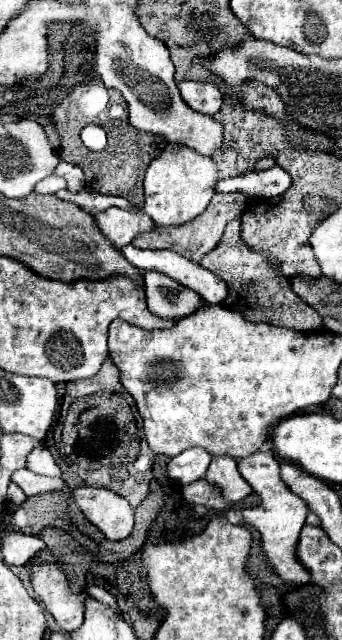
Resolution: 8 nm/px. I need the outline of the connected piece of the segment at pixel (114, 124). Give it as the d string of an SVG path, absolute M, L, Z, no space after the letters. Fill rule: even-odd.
M94 78L78 88L72 90L56 108L54 112L56 128L62 138L62 160L78 164L82 172L86 174L86 188L96 190L106 196L122 196L134 206L144 204L142 194L142 180L148 164L160 156L160 152L166 146L166 140L156 134L140 132L132 128L132 124L126 120L126 112L120 106L120 92L104 88L100 78ZM88 124L98 124L108 134L108 144L100 152L88 150L80 140L80 130Z

